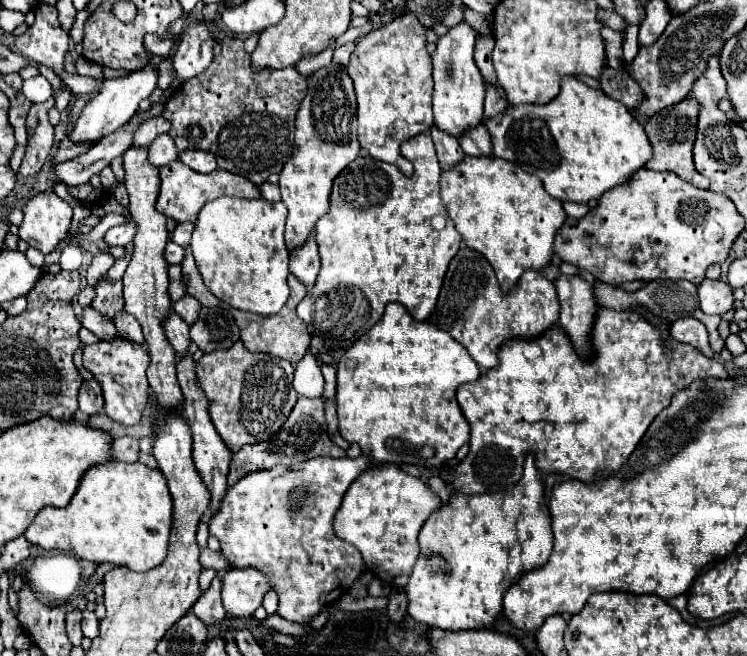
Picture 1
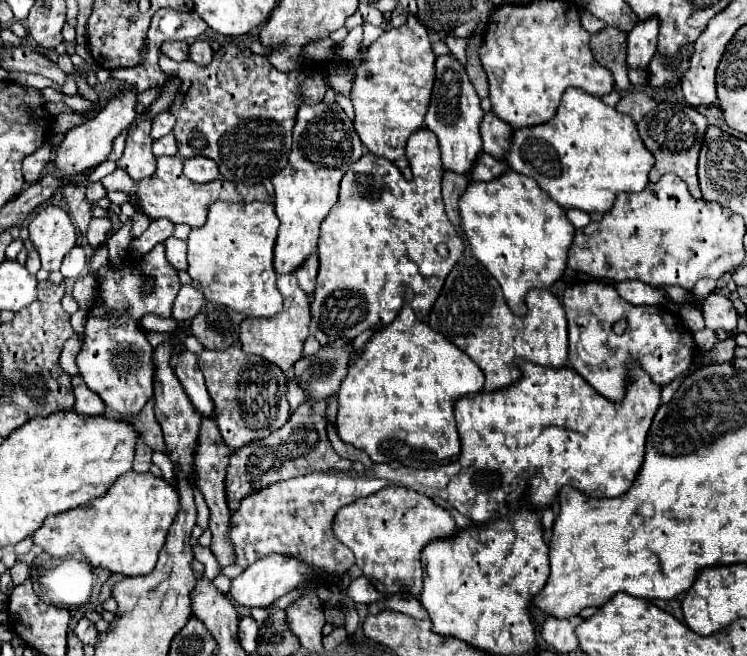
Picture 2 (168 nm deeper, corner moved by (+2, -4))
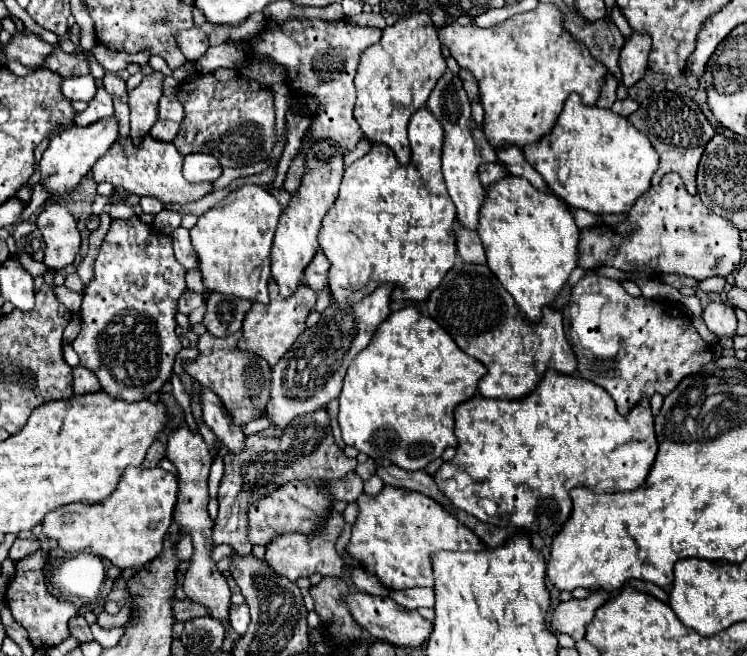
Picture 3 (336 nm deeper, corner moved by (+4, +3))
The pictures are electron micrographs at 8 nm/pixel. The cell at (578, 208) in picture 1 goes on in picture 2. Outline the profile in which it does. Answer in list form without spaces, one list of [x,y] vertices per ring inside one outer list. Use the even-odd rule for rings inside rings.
[[[568,209],[566,213],[568,213],[568,219],[572,221],[572,225],[576,229],[580,229],[580,227],[584,227],[584,225],[590,223],[590,215],[584,213],[584,211],[580,211],[580,209]]]

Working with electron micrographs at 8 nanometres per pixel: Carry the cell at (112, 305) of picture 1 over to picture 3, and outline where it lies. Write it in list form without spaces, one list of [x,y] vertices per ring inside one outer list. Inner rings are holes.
[[[118,188],[117,190],[120,202],[118,204],[110,204],[109,214],[112,219],[128,219],[134,214],[133,209],[128,207],[125,202],[130,193],[122,188]]]

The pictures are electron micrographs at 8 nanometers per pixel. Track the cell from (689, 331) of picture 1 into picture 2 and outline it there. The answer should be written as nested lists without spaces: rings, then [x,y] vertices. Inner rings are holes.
[[[700,329],[700,331],[694,331],[692,335],[694,335],[696,345],[700,349],[704,349],[704,351],[710,351],[718,343],[718,337],[716,337],[716,333],[712,329]]]

